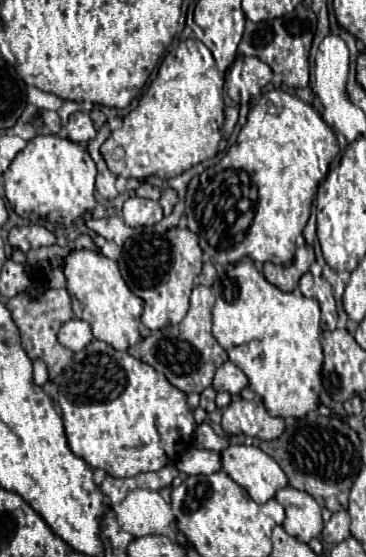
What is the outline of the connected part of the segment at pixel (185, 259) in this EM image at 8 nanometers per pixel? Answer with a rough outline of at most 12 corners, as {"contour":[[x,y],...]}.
{"contour":[[188,228],[126,240],[118,266],[154,332],[186,316],[202,270]]}

